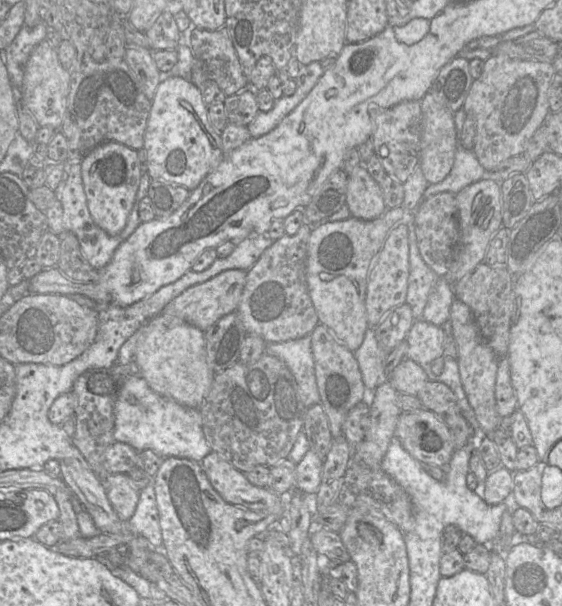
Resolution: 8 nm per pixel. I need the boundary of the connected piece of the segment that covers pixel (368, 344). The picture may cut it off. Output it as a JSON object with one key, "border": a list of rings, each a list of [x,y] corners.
{"border":[[[369,327],[361,346],[354,352],[366,390],[374,391],[379,385],[388,381],[383,371],[388,354],[389,352],[378,344],[374,328]]]}

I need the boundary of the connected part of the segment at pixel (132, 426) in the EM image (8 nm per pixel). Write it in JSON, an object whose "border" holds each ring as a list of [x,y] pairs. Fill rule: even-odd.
{"border":[[[128,375],[124,383],[134,387],[129,401],[124,399],[124,385],[114,406],[114,440],[140,452],[151,449],[162,457],[186,458],[200,463],[212,449],[202,429],[199,409],[188,408],[154,392],[142,376]]]}

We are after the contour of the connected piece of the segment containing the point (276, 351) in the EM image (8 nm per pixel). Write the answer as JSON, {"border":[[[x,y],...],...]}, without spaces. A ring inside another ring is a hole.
{"border":[[[310,335],[285,342],[266,342],[265,353],[281,359],[287,365],[297,383],[300,400],[306,408],[321,402]]]}

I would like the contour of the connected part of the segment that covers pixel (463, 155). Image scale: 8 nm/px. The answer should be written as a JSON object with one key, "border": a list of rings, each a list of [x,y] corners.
{"border":[[[463,108],[454,113],[456,151],[454,164],[450,173],[443,181],[429,184],[423,194],[422,200],[428,199],[433,195],[442,192],[451,192],[456,195],[470,184],[483,179],[486,170],[479,163],[474,152],[466,150],[461,144],[465,118],[466,113]]]}

